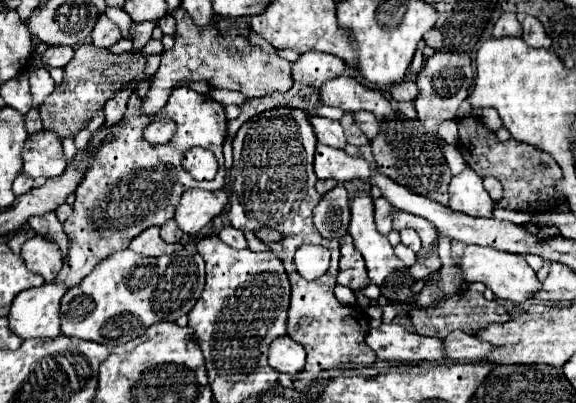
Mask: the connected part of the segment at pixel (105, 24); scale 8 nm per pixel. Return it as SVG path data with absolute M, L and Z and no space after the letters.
M100 16L94 30L92 30L92 44L98 46L98 48L110 48L120 38L122 38L120 28L116 28L116 24L110 18Z

